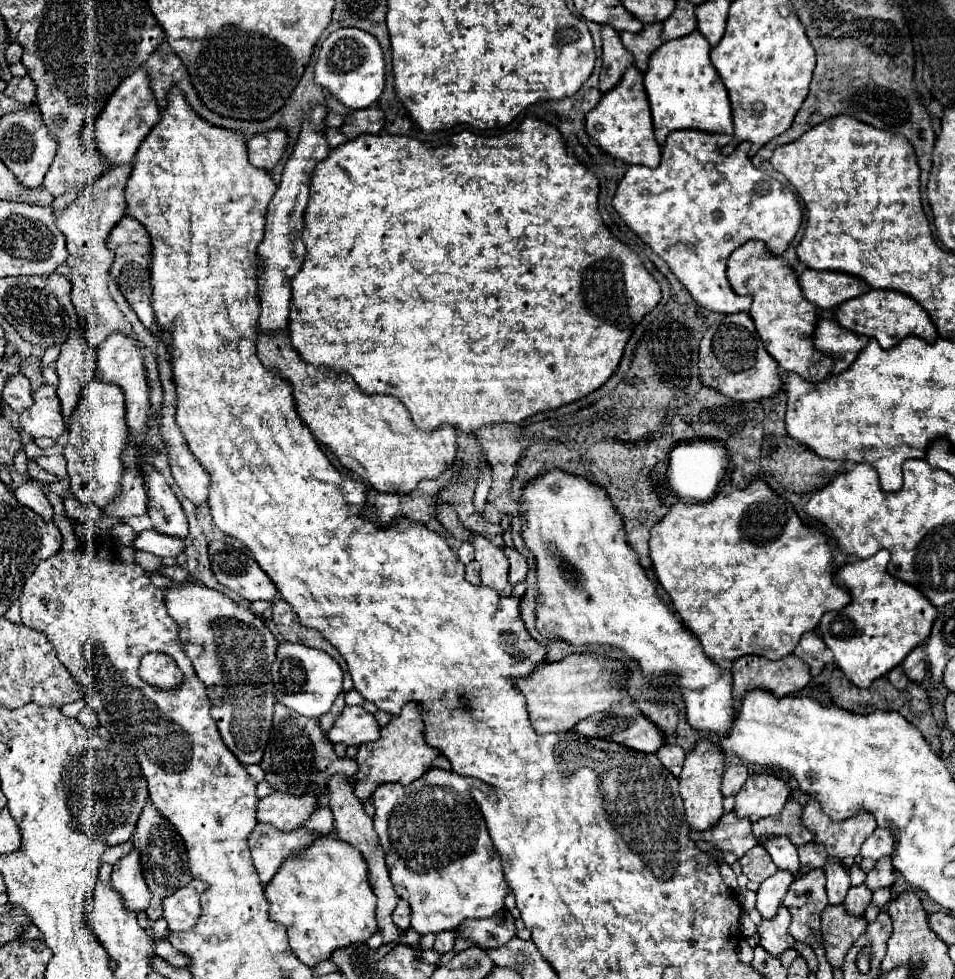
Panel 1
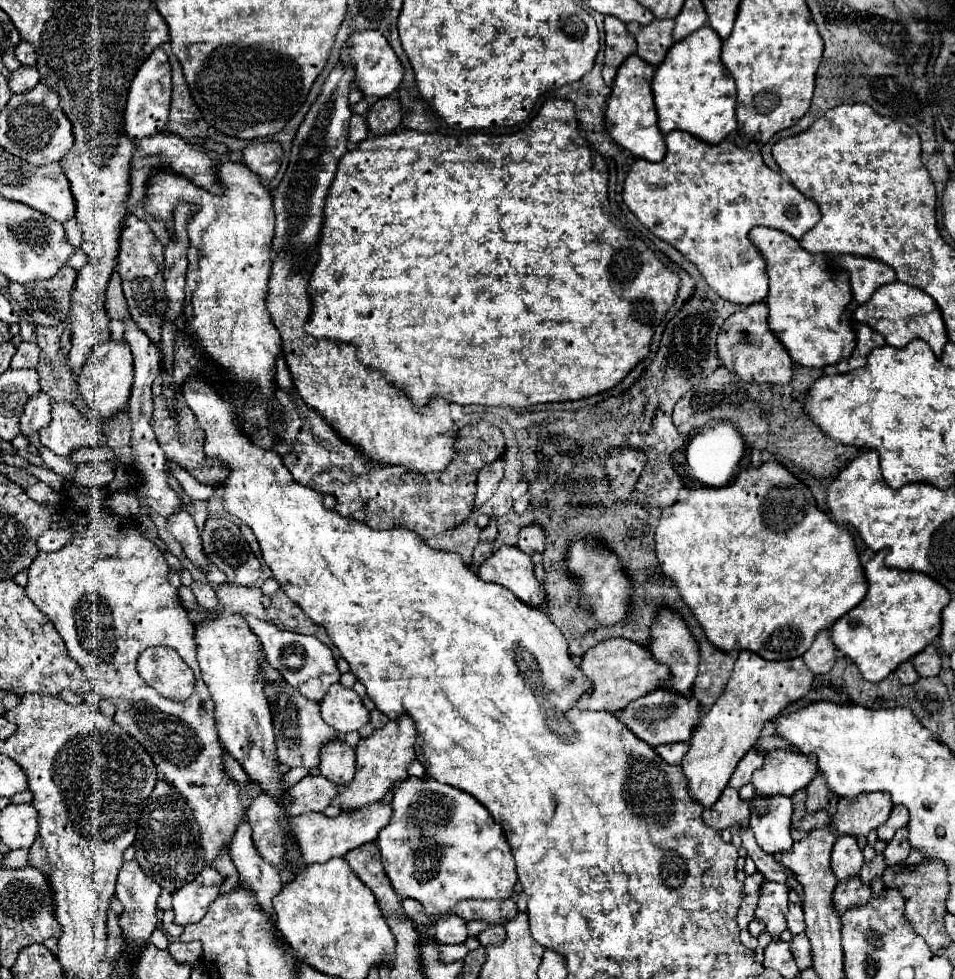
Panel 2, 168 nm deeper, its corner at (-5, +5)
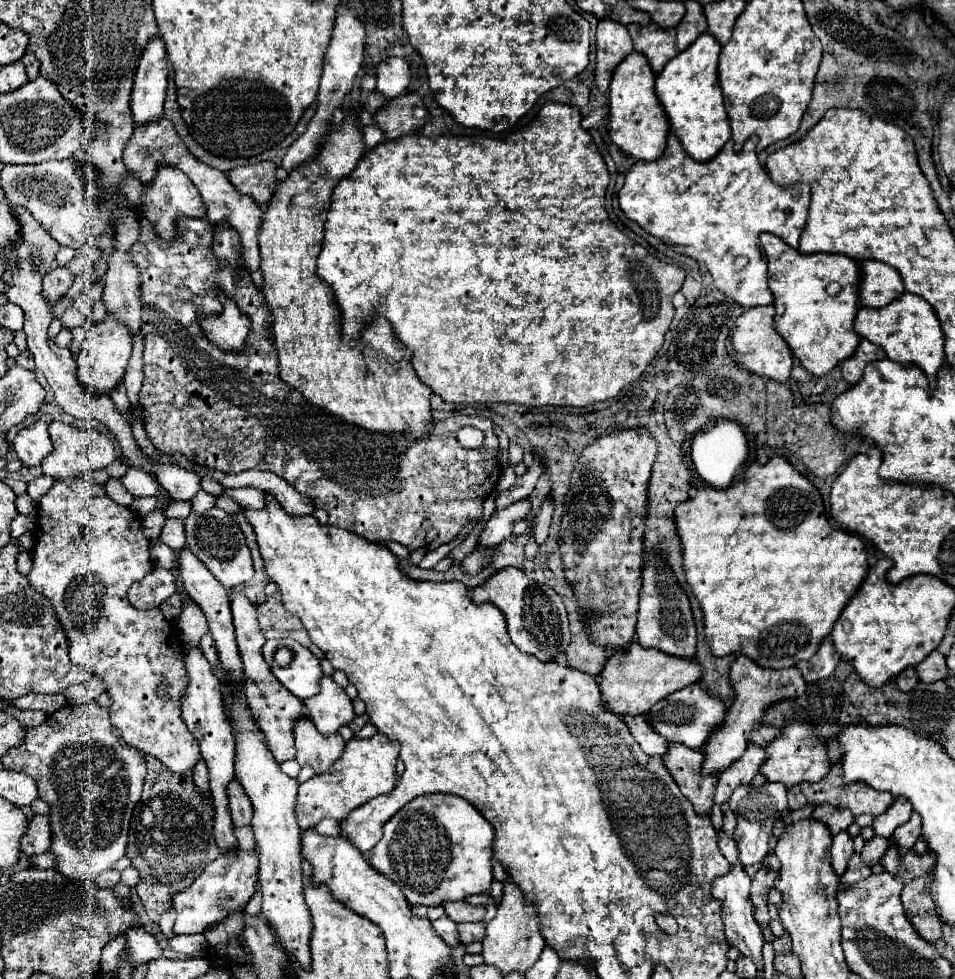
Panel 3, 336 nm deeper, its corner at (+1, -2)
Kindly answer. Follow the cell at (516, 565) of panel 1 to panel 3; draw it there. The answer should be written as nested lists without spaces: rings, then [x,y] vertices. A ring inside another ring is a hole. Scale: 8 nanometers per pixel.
[[[550,498],[546,500],[546,504],[540,508],[540,512],[538,512],[538,516],[536,516],[536,520],[534,520],[534,528],[532,528],[532,538],[536,540],[536,544],[544,544],[546,542],[546,538],[548,538],[548,530],[550,530],[550,518],[552,518],[552,510],[554,510],[554,506],[552,506],[552,502],[550,502]]]

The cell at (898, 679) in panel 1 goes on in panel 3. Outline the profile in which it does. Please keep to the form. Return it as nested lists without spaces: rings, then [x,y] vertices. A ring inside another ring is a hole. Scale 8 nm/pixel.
[[[906,668],[896,676],[896,684],[902,692],[910,692],[916,684],[918,684],[918,676],[914,672],[914,668]]]

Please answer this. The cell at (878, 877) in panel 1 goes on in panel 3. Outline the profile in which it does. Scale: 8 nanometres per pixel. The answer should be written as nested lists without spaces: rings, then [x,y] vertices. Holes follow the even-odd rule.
[[[912,812],[912,818],[904,824],[896,828],[896,834],[892,834],[890,838],[890,846],[898,848],[898,854],[906,854],[912,850],[912,846],[916,844],[916,840],[920,838],[920,816],[916,812]]]

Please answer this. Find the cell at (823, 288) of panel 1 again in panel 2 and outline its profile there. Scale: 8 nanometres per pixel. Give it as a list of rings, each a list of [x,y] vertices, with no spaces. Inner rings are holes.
[[[834,257],[834,267],[848,271],[852,295],[858,303],[866,303],[872,293],[888,283],[896,281],[894,269],[890,269],[886,263],[878,259],[868,257]]]

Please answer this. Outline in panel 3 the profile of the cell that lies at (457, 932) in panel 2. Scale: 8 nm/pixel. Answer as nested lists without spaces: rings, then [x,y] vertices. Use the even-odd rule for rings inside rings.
[[[444,916],[444,918],[438,918],[438,920],[434,920],[432,922],[432,926],[434,926],[434,930],[444,938],[444,942],[448,942],[452,948],[456,948],[456,946],[460,946],[460,938],[458,938],[458,930],[456,930],[456,924],[448,918],[448,916]]]

